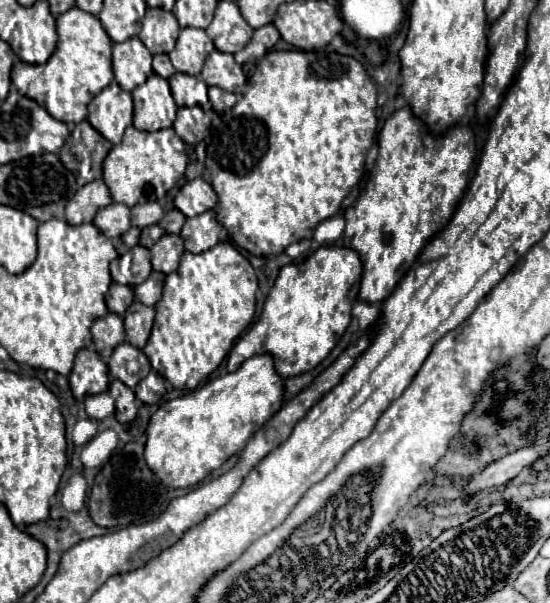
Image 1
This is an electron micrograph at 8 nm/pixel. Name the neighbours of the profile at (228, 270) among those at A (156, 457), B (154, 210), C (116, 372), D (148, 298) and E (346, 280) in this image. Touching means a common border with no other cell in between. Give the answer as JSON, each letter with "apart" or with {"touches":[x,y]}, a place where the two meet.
{"A":{"touches":[199,384]},"B":"apart","C":{"touches":[148,359]},"D":{"touches":[161,292]},"E":{"touches":[235,341]}}

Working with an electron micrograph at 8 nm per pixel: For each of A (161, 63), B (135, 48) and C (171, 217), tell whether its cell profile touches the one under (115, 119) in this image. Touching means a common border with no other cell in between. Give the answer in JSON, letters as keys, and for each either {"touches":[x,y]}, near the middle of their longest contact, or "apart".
{"A":"apart","B":{"touches":[120,86]},"C":"apart"}

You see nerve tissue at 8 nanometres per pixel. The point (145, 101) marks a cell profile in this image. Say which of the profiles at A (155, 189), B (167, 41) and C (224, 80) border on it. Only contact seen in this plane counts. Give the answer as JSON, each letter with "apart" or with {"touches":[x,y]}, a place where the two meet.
{"A":{"touches":[149,130]},"B":"apart","C":"apart"}

